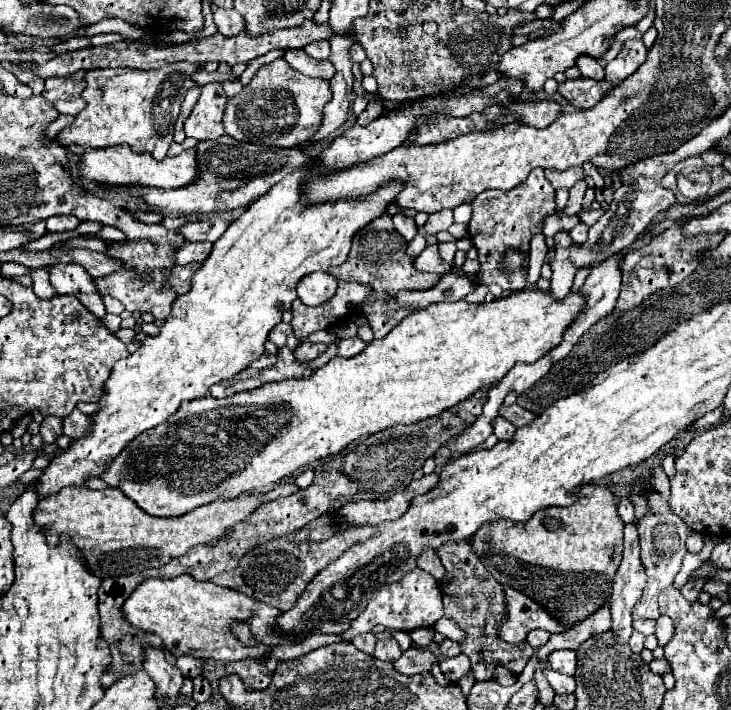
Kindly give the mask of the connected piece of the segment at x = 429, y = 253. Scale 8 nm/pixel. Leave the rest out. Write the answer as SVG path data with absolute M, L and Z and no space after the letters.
M428 245L416 259L414 259L414 267L420 271L432 271L438 275L448 273L452 267L448 263L444 263L438 255L438 245Z

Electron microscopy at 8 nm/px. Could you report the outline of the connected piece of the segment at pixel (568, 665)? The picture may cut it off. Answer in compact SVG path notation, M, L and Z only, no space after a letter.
M558 649L558 651L552 651L550 657L550 667L560 671L560 673L566 673L566 675L574 675L574 669L576 669L576 653L572 649Z

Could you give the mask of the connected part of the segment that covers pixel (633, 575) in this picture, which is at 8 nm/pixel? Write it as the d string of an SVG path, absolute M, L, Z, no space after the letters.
M636 523L624 527L624 557L614 579L614 591L610 601L612 629L624 643L632 633L632 607L640 599L646 585L646 573L640 561L640 543Z

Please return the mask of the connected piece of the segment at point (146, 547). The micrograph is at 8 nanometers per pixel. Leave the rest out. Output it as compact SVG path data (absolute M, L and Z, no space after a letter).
M280 483L276 489L264 495L250 493L236 499L222 497L182 517L154 517L120 493L120 489L110 487L104 491L92 491L88 487L64 487L56 495L50 495L38 503L34 521L46 529L48 543L58 543L60 533L68 533L72 543L80 547L90 571L104 579L166 565L168 561L186 555L196 545L212 545L226 539L232 527L248 519L260 505L278 497L288 497L296 491L298 487L294 483Z

